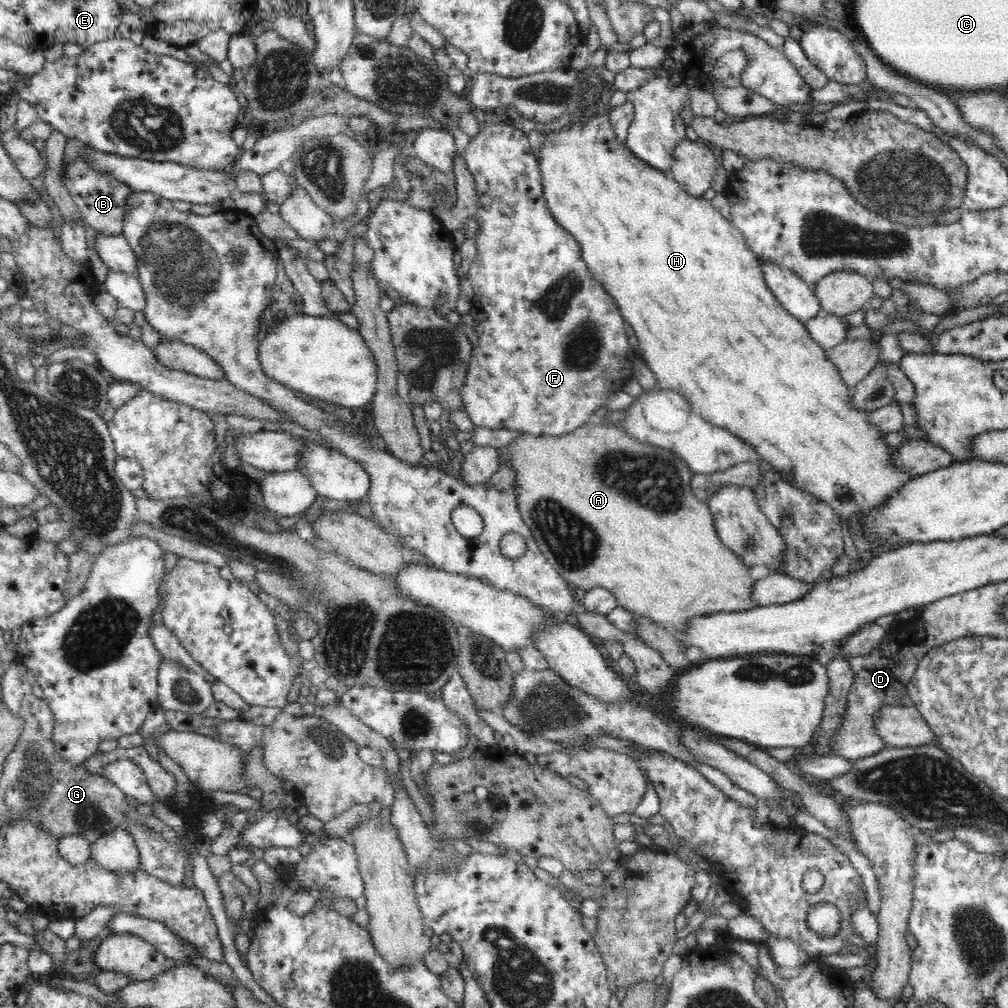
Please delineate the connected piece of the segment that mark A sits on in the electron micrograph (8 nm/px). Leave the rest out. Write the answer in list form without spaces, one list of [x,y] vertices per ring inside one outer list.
[[[593,419],[583,424],[574,432],[562,436],[534,436],[530,433],[520,433],[517,439],[509,445],[497,449],[499,466],[502,460],[507,460],[515,470],[515,486],[517,507],[523,521],[532,531],[534,541],[540,552],[548,559],[548,563],[558,571],[573,588],[580,587],[590,590],[594,587],[607,588],[617,599],[618,607],[630,611],[634,615],[646,616],[660,626],[671,626],[672,630],[681,632],[687,627],[687,620],[694,616],[708,616],[716,612],[748,612],[758,605],[752,601],[752,588],[756,581],[752,579],[750,569],[720,541],[716,526],[713,523],[711,510],[705,502],[699,501],[692,491],[692,471],[676,453],[664,448],[644,443],[624,431],[622,425],[602,424]]]

